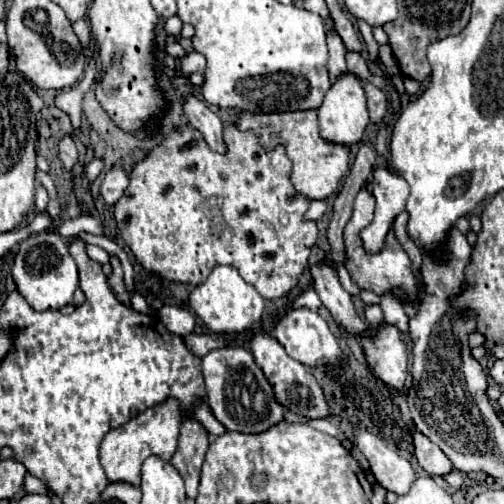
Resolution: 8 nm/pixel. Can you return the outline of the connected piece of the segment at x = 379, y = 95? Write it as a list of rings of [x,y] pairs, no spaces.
[[[360,79],[360,83],[364,83],[364,93],[366,93],[366,99],[368,99],[370,119],[374,123],[380,123],[384,119],[384,115],[388,115],[388,97],[386,97],[384,91],[374,87],[370,81]]]

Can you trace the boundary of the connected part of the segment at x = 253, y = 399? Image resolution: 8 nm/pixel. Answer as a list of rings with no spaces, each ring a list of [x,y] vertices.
[[[224,347],[210,351],[202,357],[202,373],[208,393],[208,405],[214,417],[228,429],[240,433],[264,433],[268,427],[284,421],[286,407],[278,403],[272,385],[264,377],[262,369],[254,363],[254,357],[244,347]]]

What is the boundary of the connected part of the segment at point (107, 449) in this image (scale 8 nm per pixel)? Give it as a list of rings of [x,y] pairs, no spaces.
[[[168,399],[156,407],[140,413],[126,425],[112,429],[100,443],[100,463],[102,463],[102,469],[108,477],[108,481],[132,483],[134,487],[138,487],[140,485],[140,467],[142,467],[144,459],[148,459],[148,455],[160,455],[160,459],[170,459],[174,455],[180,421],[182,421],[182,415],[180,415],[178,401]]]

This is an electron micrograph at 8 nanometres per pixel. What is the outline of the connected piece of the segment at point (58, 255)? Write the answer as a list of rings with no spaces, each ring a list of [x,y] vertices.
[[[54,231],[32,235],[20,243],[12,267],[12,277],[16,281],[18,293],[28,301],[28,305],[34,311],[48,311],[48,309],[60,309],[64,305],[70,305],[72,295],[78,289],[76,263],[68,253],[68,247],[60,239],[60,235]]]

